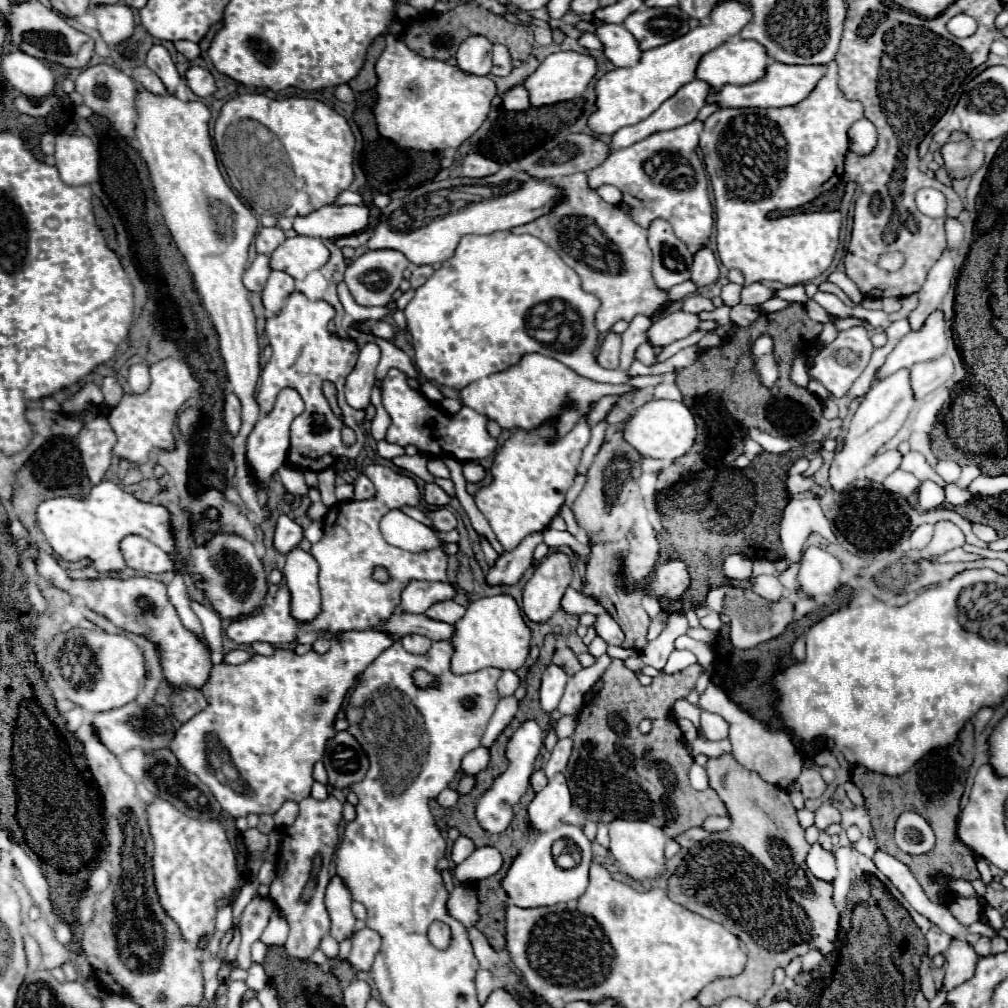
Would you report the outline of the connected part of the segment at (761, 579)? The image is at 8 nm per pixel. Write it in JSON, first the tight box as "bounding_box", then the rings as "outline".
{"bounding_box":[749,575,783,601],"outline":[[[751,575],[749,581],[751,581],[751,591],[767,601],[777,601],[783,595],[783,585],[773,575],[757,575],[757,577]]]}

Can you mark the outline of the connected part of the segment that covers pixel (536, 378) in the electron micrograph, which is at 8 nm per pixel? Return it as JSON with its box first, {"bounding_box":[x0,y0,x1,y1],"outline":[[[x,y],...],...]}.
{"bounding_box":[459,353,617,437],"outline":[[[525,353],[519,363],[511,365],[505,371],[493,373],[487,379],[475,381],[463,387],[459,393],[463,405],[485,413],[503,429],[535,429],[545,419],[555,419],[553,425],[557,427],[557,435],[561,437],[561,433],[567,433],[577,423],[577,419],[589,411],[591,403],[597,403],[597,399],[605,397],[605,393],[613,393],[613,387],[617,385],[605,385],[585,379],[553,357],[541,353]]]}

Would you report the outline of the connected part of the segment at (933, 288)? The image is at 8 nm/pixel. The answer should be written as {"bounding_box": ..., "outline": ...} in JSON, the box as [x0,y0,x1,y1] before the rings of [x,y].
{"bounding_box":[907,249,955,331],"outline":[[[947,249],[943,253],[943,257],[933,265],[933,269],[929,271],[927,281],[923,283],[923,287],[917,291],[919,303],[917,307],[907,315],[911,331],[919,331],[923,327],[923,323],[927,321],[927,317],[939,309],[943,297],[947,295],[953,279],[955,279],[955,251]]]}

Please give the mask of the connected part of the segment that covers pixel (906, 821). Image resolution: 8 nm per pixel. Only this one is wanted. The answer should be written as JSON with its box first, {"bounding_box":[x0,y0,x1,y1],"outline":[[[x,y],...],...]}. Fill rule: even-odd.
{"bounding_box":[895,811,935,855],"outline":[[[905,811],[895,825],[895,843],[909,855],[923,855],[935,847],[935,835],[921,815]]]}

